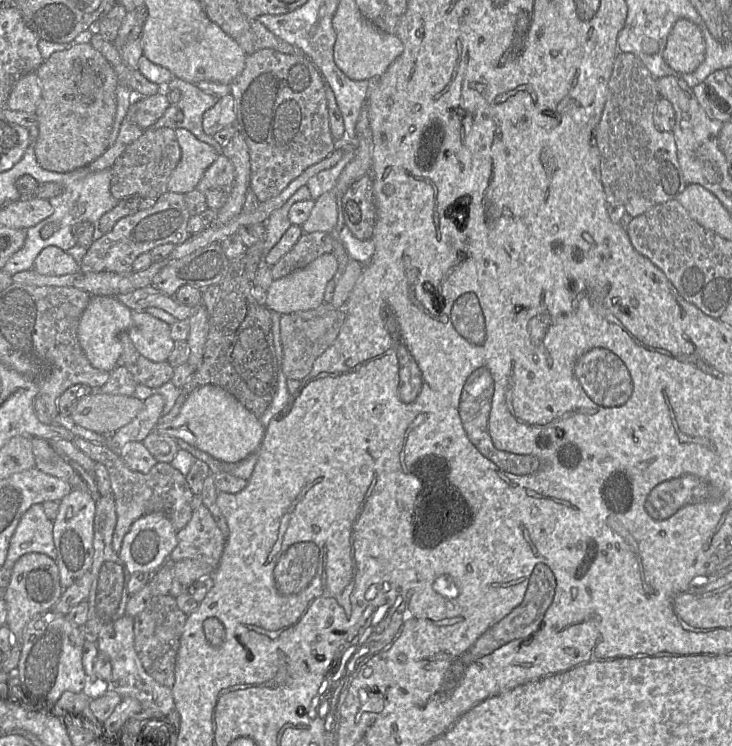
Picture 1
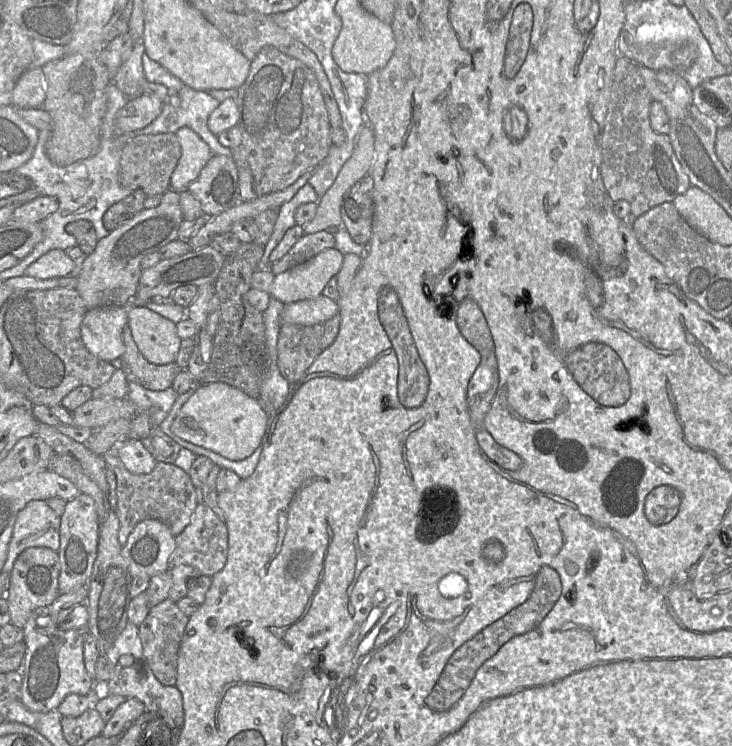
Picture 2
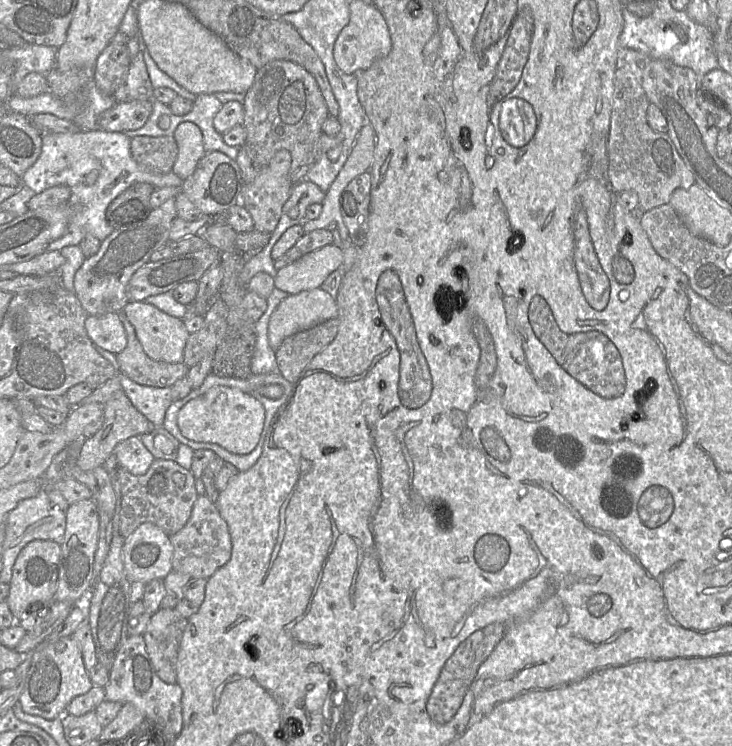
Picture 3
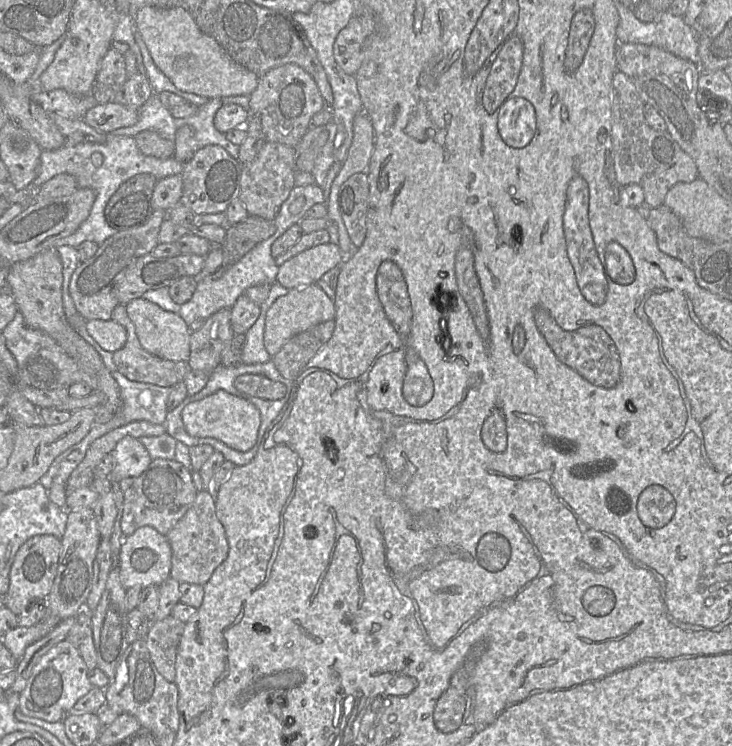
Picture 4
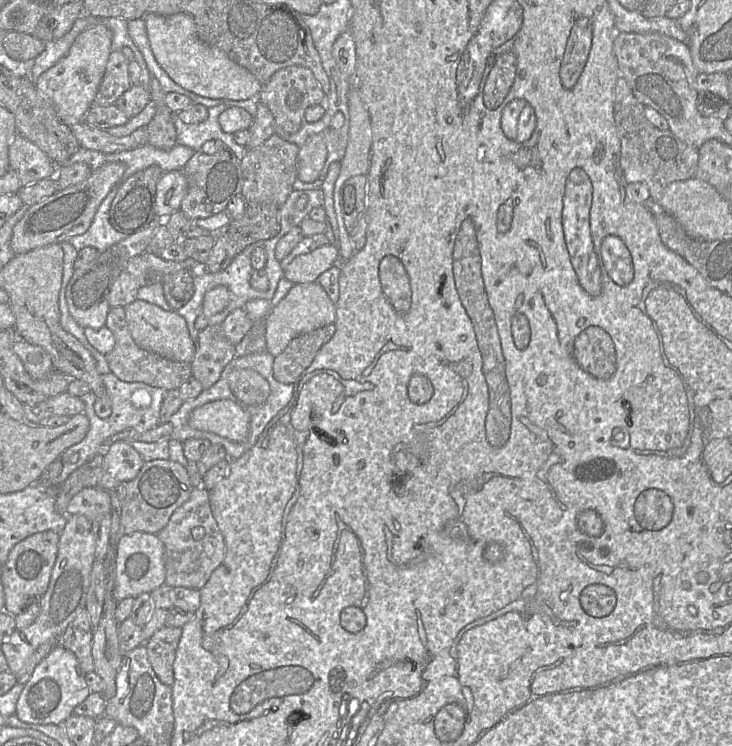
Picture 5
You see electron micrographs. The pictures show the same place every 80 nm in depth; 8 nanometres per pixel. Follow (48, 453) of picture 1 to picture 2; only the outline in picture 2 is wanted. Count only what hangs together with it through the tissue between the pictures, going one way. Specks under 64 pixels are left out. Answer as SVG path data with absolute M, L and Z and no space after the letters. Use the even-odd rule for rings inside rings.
M53 453L46 470L68 479L82 494L93 499L100 527L101 522L107 518L111 510L110 505L106 494L88 477L81 466L69 456Z

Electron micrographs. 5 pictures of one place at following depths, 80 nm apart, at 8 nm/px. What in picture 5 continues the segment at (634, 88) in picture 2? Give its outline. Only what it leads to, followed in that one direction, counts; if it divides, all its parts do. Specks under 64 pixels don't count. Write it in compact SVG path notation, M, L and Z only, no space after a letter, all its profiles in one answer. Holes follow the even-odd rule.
M619 76L614 89L614 121L621 143L620 165L627 183L643 182L650 191L650 203L658 204L665 189L673 182L695 177L699 148L666 131L654 127L644 114L645 106L638 101L626 80Z

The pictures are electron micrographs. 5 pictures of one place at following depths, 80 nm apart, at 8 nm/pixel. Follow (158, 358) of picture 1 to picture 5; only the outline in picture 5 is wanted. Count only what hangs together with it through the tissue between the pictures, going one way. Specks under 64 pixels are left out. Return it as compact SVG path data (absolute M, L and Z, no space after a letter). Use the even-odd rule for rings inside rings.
M136 299L125 307L126 319L134 341L141 348L174 361L191 363L196 350L185 319L176 311L166 311L145 300Z

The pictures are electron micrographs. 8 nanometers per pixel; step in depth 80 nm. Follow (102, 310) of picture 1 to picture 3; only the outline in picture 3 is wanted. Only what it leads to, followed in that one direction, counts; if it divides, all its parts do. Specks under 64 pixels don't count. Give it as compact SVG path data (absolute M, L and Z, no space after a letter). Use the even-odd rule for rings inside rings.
M119 313L88 315L85 329L93 344L106 351L118 354L126 347L127 337Z

